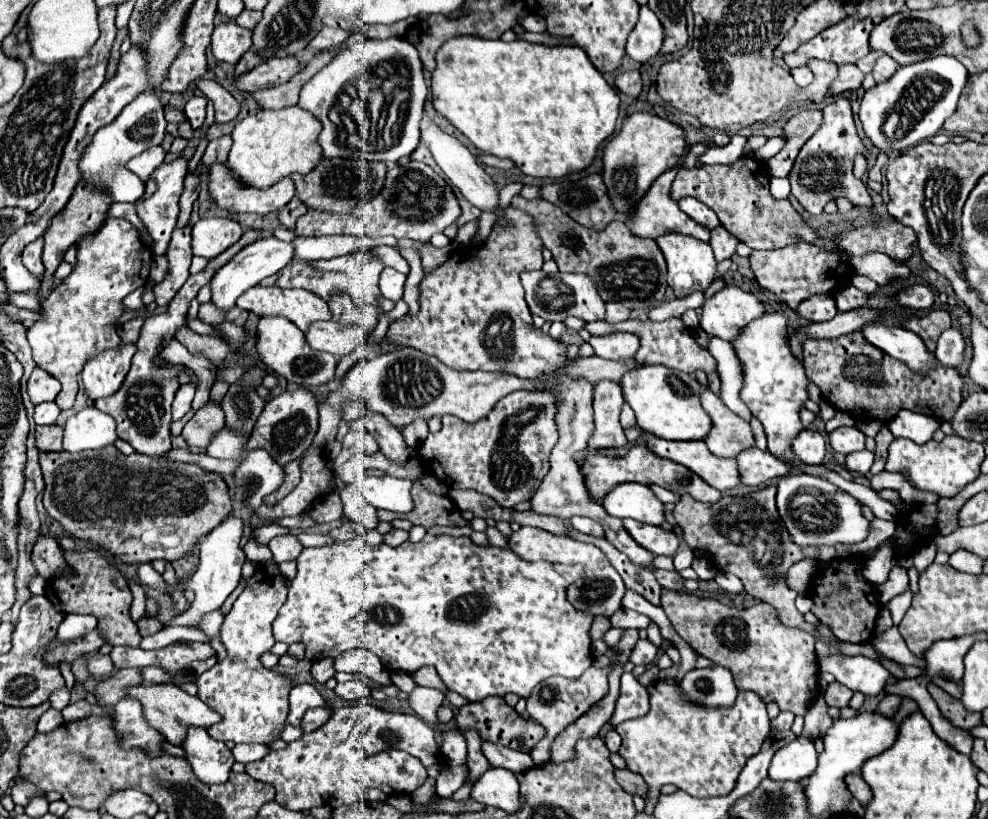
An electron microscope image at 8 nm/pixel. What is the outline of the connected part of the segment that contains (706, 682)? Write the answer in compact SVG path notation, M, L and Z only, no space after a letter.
M721 665L691 669L679 685L689 699L707 707L729 707L737 697L733 675Z

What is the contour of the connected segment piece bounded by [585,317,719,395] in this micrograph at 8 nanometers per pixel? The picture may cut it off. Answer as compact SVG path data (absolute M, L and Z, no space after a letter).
M629 319L629 321L622 321L615 324L608 324L605 321L597 321L587 323L585 329L592 336L604 336L617 332L629 331L629 333L637 333L641 337L641 349L637 351L637 359L641 363L659 363L659 365L665 365L665 367L671 367L671 369L679 369L679 371L685 371L685 373L693 373L697 369L703 369L709 377L709 389L719 395L719 379L717 379L717 367L715 367L715 359L711 359L711 353L707 349L701 349L691 331L683 325L681 319L667 319L663 323L653 323L653 321L637 321L637 319Z

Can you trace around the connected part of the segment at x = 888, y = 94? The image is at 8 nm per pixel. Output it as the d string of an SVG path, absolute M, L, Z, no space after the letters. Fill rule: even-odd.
M937 55L907 67L899 67L899 71L887 83L879 83L863 95L861 107L859 107L859 119L863 123L865 135L871 139L873 147L877 147L883 153L889 153L893 149L905 151L913 147L915 143L931 139L933 135L939 133L945 119L955 111L957 99L967 83L967 77L969 77L967 69L963 67L963 63L957 63L953 55ZM903 109L905 109L905 115L909 117L909 131L905 133L903 139L887 139L881 131L887 115L891 111L901 113Z

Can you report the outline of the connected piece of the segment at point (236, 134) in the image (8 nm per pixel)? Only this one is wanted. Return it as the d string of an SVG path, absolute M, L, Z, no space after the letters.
M297 105L279 111L259 109L235 125L231 133L233 145L229 151L227 167L241 187L269 189L287 175L307 175L315 169L315 165L321 161L321 147L315 143L317 135L319 121Z

